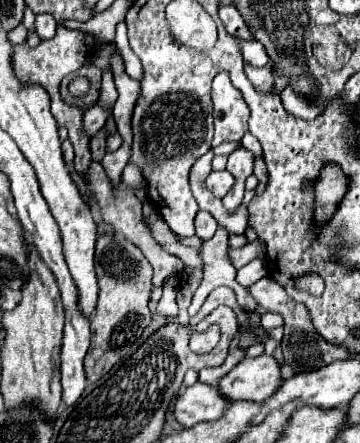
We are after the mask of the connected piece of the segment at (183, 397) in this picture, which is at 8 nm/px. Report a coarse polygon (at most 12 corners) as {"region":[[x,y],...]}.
{"region":[[205,383],[181,387],[173,415],[183,427],[215,421],[231,401]]}

